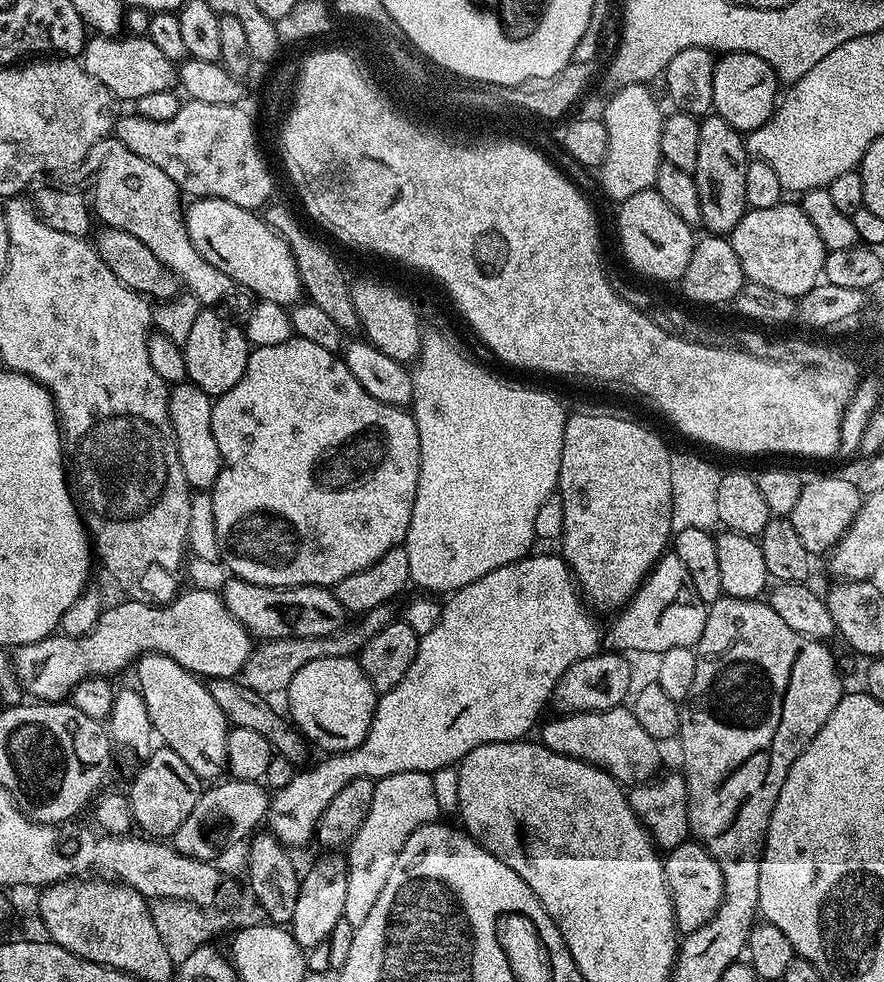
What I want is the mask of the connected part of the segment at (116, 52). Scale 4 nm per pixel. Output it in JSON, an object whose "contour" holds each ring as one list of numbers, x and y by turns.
{"contour":[[89,35,84,41,82,63,86,74,98,78,120,102,135,102,145,94,154,94,158,90,170,92,178,84,177,65,170,58,166,58,166,54,160,53,158,46,154,46,154,42,150,42,147,36]]}

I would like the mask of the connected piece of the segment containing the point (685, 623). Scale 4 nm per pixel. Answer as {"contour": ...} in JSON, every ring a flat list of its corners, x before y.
{"contour":[[668,550,652,567,631,600,615,616,612,640,617,644,613,644,617,649,628,654,659,654,674,650,674,646,695,649,702,638,702,630,706,630,708,605,702,602,702,598,698,598,698,590,694,590,694,582,690,579,685,564,677,558,675,551]]}

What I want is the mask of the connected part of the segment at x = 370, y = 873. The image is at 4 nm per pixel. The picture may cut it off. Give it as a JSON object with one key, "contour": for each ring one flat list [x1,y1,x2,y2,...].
{"contour":[[407,771,375,781,367,816,346,850,348,866,344,919,354,925,364,924,389,881,407,838,424,824,435,823,440,815,431,773]]}

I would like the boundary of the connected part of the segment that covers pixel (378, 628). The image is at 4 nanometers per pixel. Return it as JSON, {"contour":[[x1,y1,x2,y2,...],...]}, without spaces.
{"contour":[[388,604,378,606,374,610,363,613,356,625,345,626,333,636,319,636,318,638,286,638,285,640,269,640,253,647,252,654,244,664,242,683,245,687,265,698,273,698,279,694,287,693,290,682,306,662,314,662,314,658,338,658,339,656,355,657,364,644,374,634,378,634,391,624,394,613]]}

